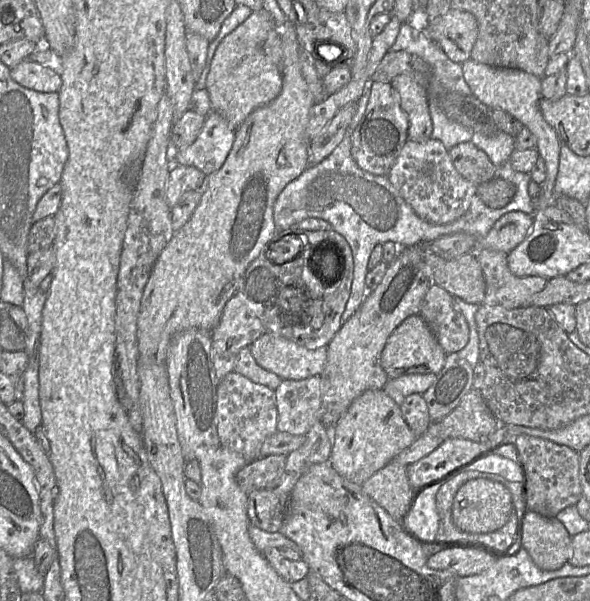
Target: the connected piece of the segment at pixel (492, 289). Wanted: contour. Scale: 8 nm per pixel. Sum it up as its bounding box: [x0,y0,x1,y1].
[475,249,548,309]

